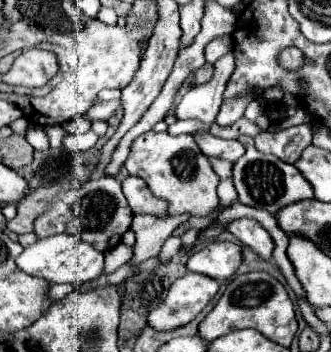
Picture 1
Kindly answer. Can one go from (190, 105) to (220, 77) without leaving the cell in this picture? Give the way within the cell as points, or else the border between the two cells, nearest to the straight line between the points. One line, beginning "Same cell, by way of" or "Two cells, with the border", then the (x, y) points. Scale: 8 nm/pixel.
Same cell, by way of (206, 93)

